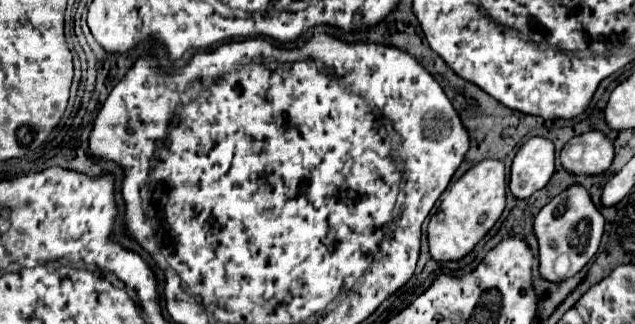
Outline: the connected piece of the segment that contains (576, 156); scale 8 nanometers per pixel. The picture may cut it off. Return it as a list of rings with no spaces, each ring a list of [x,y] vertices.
[[[593,129],[565,143],[559,157],[567,171],[575,175],[595,175],[609,169],[613,153],[613,141],[599,129]]]

